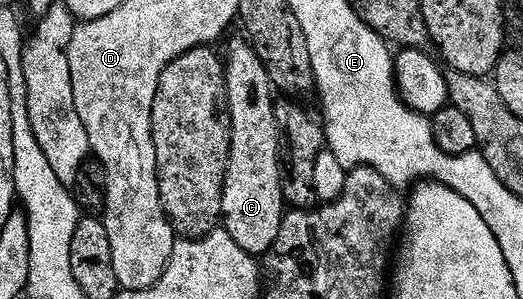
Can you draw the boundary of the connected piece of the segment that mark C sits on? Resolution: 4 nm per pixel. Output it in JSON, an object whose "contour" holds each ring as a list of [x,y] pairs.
{"contour":[[[239,39],[229,42],[224,65],[224,85],[228,91],[228,117],[232,123],[232,141],[222,190],[222,228],[230,234],[230,238],[234,238],[234,242],[238,242],[238,246],[242,246],[242,250],[246,250],[254,258],[260,258],[272,249],[286,211],[280,185],[280,131],[274,118],[274,89],[272,80],[266,74],[266,66],[262,66],[258,54],[247,39]]]}

